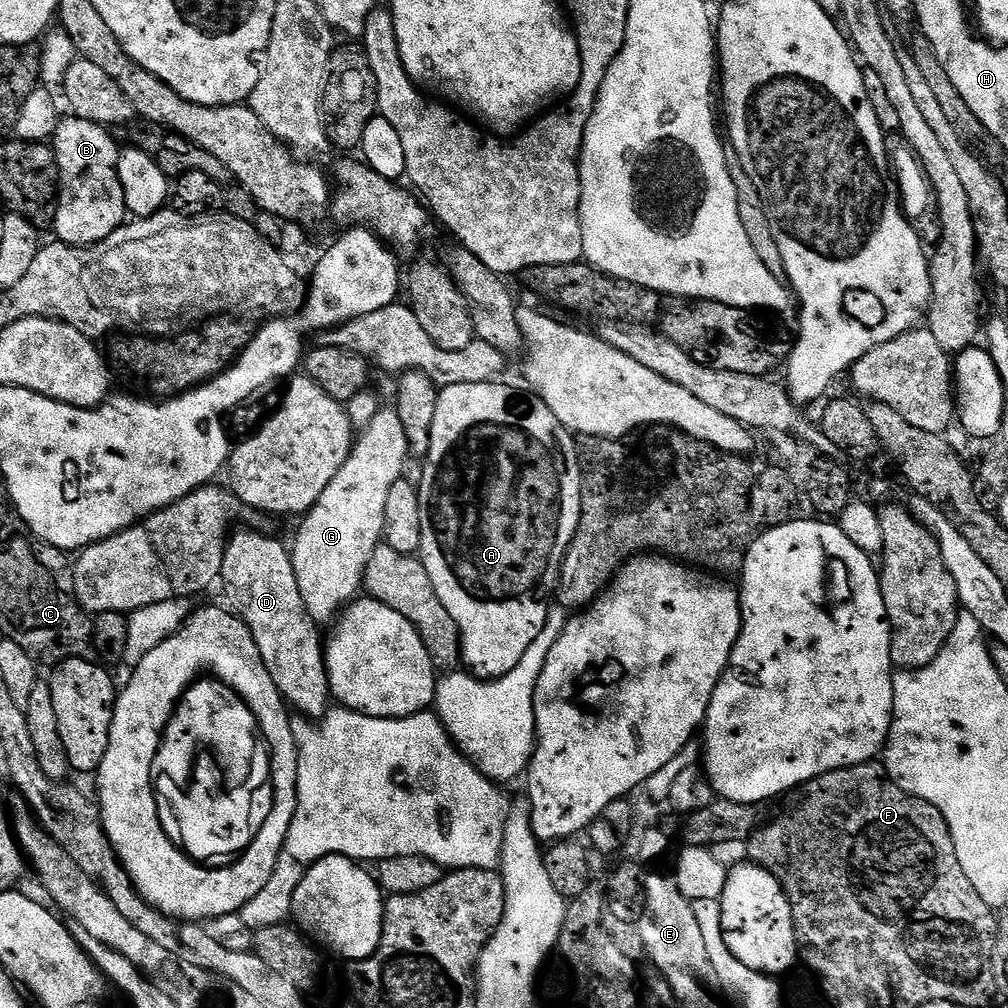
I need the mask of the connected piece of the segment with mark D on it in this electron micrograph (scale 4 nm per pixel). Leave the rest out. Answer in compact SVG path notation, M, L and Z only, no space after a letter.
M233 531L228 537L228 545L222 558L220 580L224 584L225 594L228 595L227 603L234 609L235 615L244 621L250 634L254 634L254 640L258 642L258 654L262 654L262 662L266 662L266 670L270 670L270 678L274 678L274 686L278 686L284 703L295 711L297 708L301 717L323 716L330 708L328 671L324 665L325 645L322 643L322 636L320 640L321 629L314 618L310 618L306 602L302 602L298 578L294 578L292 553L286 544L272 536L263 536L260 532Z

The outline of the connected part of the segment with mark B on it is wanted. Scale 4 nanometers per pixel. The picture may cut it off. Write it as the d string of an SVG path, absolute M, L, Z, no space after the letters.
M73 115L61 119L60 125L56 128L54 151L60 171L61 190L54 233L56 232L55 239L61 244L73 244L76 248L87 248L90 244L97 244L110 238L110 234L124 227L129 219L130 213L122 192L122 182L116 169L122 148L121 145L116 145L115 138L108 132L111 131L103 124L95 124Z

